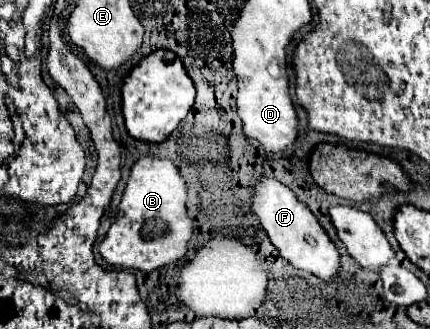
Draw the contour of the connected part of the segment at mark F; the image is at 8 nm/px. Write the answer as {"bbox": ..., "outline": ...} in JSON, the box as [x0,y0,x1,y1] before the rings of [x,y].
{"bbox":[250,177,340,281],"outline":[[[254,177],[252,181],[252,201],[250,213],[258,217],[260,227],[266,231],[272,245],[278,253],[292,263],[296,269],[304,269],[320,277],[322,281],[330,281],[340,269],[340,253],[336,245],[330,241],[326,231],[320,227],[318,219],[312,211],[296,199],[296,195],[272,177]]]}

